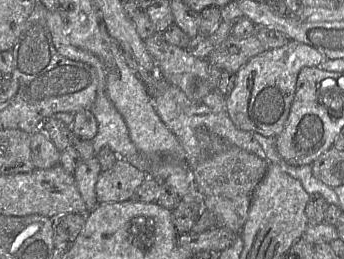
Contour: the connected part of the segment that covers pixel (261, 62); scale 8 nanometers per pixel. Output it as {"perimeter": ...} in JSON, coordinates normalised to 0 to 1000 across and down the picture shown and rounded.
{"perimeter":[[[855,154],[730,224],[689,278],[683,336],[657,375],[657,432],[672,467],[706,506],[802,533],[840,448],[872,274],[884,259],[927,259],[945,232],[916,185]]]}

